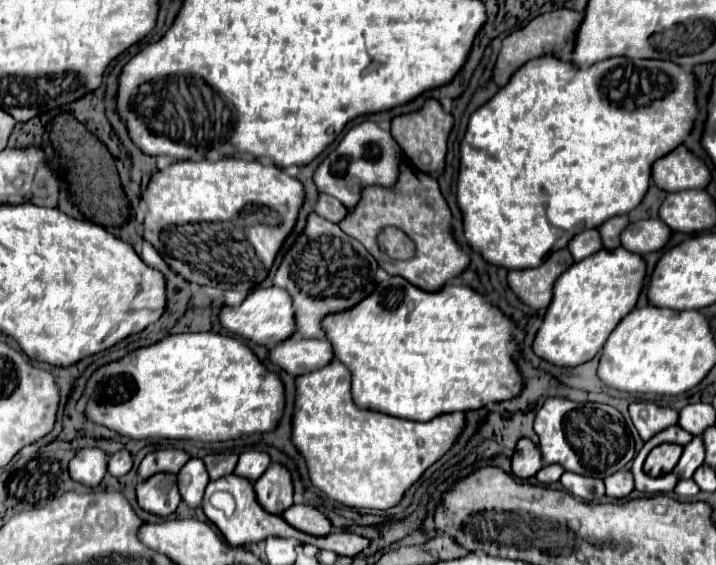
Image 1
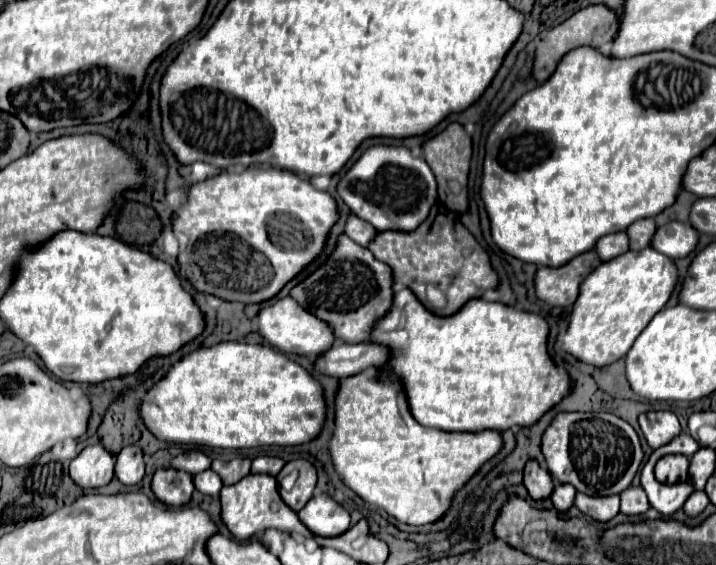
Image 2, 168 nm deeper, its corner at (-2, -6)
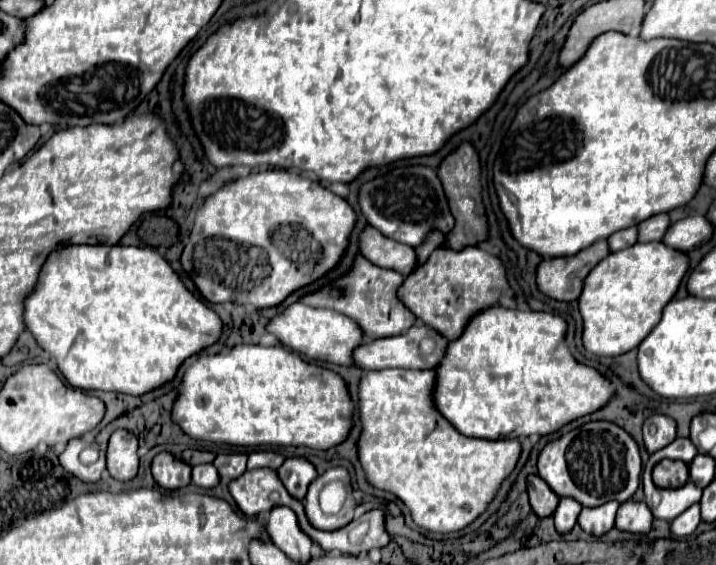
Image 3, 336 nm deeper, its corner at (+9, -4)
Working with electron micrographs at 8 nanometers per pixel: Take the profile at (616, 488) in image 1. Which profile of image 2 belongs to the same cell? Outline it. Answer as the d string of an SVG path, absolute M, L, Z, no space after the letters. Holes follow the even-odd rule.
M630 486L628 490L624 490L620 494L620 512L628 514L628 516L634 516L634 514L642 514L650 508L648 504L648 498L642 490L642 486Z

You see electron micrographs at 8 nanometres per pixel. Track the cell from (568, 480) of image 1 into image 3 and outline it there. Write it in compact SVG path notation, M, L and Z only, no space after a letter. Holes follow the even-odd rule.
M607 502L605 506L599 506L597 510L585 510L579 516L579 526L593 536L603 536L615 526L615 514L617 514L619 502Z

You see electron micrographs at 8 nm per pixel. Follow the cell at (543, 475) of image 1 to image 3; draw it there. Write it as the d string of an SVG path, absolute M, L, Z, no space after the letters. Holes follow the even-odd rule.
M561 498L559 506L555 510L555 526L559 534L569 534L573 526L577 524L577 518L581 514L583 506L579 502L573 502L573 498Z

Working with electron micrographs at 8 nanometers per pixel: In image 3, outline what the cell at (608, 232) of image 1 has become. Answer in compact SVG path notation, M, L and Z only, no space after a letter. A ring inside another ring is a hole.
M657 214L645 222L639 224L639 242L653 242L653 240L663 240L665 232L671 226L669 214Z

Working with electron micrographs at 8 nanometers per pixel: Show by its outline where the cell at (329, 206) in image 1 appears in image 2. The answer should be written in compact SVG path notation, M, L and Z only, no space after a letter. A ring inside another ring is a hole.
M348 214L346 224L344 224L344 234L348 234L348 238L352 238L360 246L368 246L368 242L376 234L376 228L372 224L360 220L356 214Z

